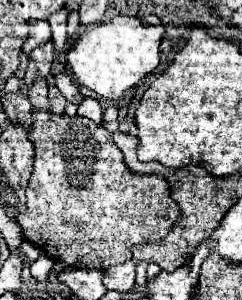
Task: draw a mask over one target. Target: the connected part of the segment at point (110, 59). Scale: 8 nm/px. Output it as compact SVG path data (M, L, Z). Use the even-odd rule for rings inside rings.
M114 16L112 20L80 34L66 54L66 68L72 70L80 86L114 102L158 66L162 34L164 26L156 16Z

